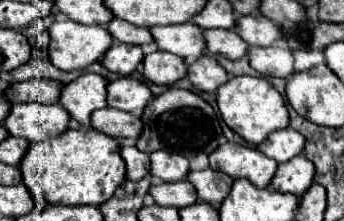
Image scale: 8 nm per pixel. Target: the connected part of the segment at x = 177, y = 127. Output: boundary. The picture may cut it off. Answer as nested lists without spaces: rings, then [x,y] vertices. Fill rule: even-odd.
[[[169,88],[167,92],[155,96],[147,108],[143,110],[143,136],[137,142],[137,148],[147,150],[147,154],[155,150],[165,150],[165,152],[177,152],[181,156],[193,158],[199,152],[211,154],[219,144],[225,142],[223,132],[221,132],[221,122],[215,114],[215,110],[197,94],[189,90],[177,90]]]

